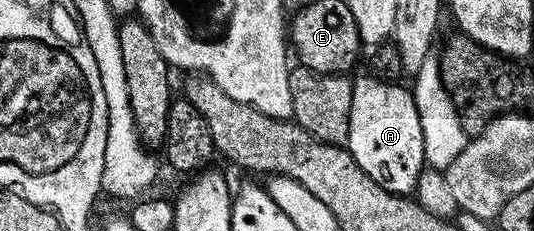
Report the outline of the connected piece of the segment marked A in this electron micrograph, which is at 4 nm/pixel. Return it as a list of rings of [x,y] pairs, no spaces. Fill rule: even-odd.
[[[368,72],[353,79],[346,149],[357,166],[378,186],[393,194],[408,196],[417,189],[420,172],[426,166],[426,153],[413,91],[403,86],[386,82]]]

